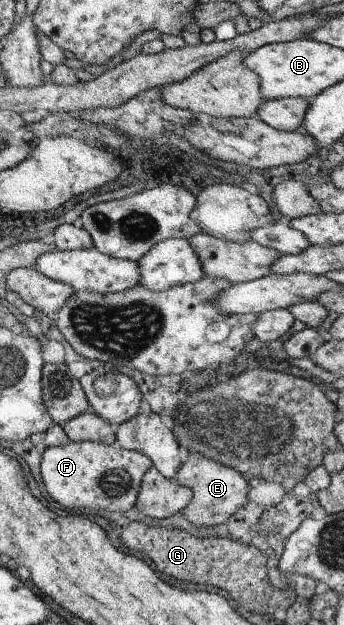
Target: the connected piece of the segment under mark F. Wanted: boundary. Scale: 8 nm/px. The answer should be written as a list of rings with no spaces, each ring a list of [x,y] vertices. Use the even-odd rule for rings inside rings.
[[[69,442],[65,446],[46,449],[41,454],[41,475],[48,496],[66,510],[72,512],[102,512],[102,510],[130,510],[137,504],[144,474],[153,466],[152,460],[140,452],[121,448],[118,444],[108,445],[102,442]]]

